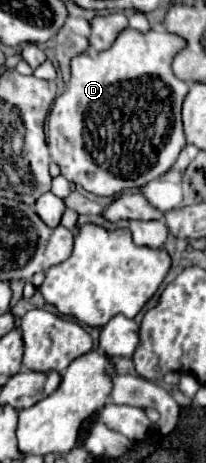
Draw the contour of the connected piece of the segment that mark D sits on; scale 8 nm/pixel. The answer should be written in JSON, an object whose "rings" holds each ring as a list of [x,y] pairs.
{"rings":[[[125,28],[111,48],[97,54],[81,54],[71,62],[71,80],[67,90],[53,102],[49,114],[49,154],[61,168],[61,174],[95,196],[119,196],[129,188],[143,188],[171,170],[179,152],[187,146],[181,122],[181,104],[189,86],[175,78],[171,70],[173,56],[185,46],[185,40],[165,30],[137,32]]]}

